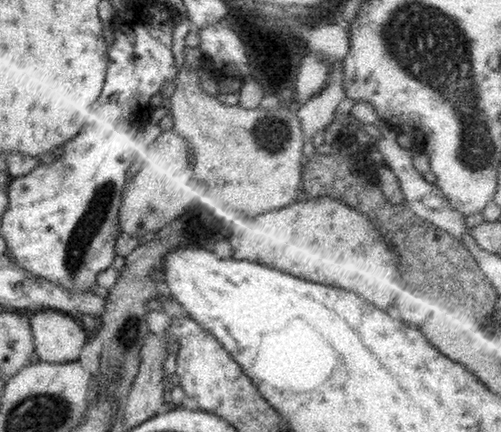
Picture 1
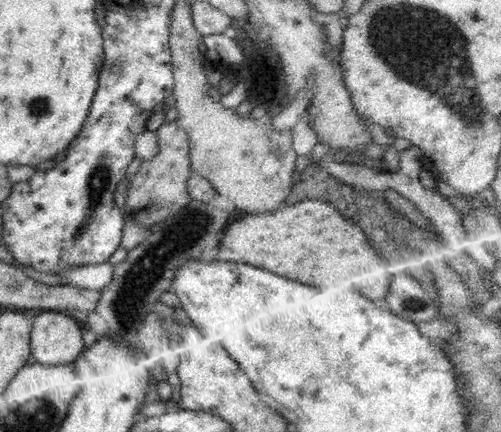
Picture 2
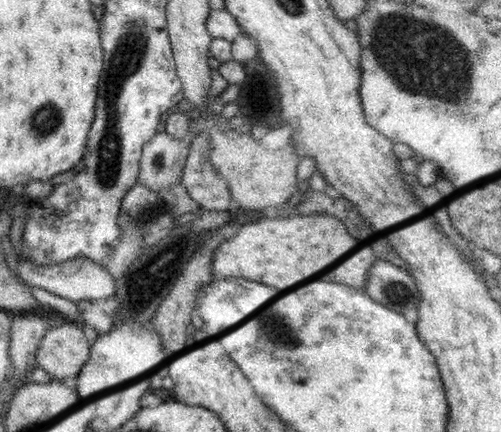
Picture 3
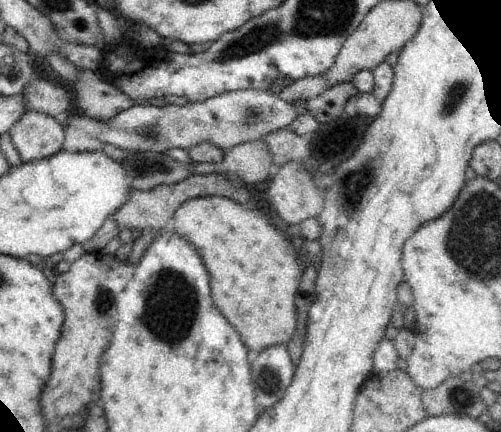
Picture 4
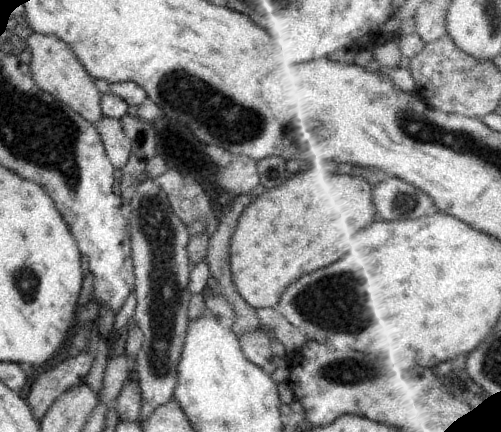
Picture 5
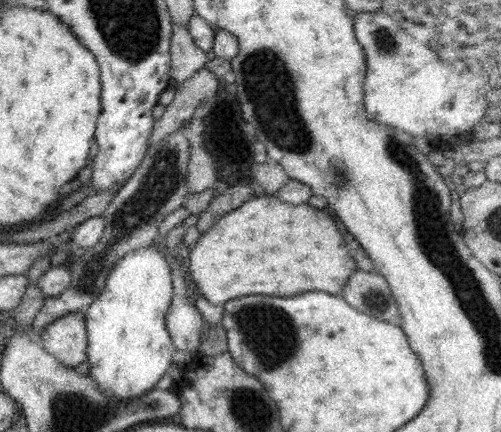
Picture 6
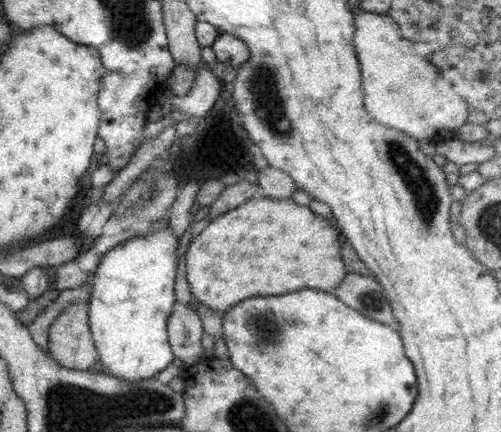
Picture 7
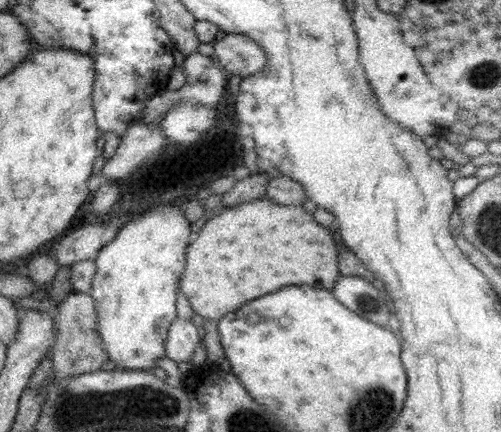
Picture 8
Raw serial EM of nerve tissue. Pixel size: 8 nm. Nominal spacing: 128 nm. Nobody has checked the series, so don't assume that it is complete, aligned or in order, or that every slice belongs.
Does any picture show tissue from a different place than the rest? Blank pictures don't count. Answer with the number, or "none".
none

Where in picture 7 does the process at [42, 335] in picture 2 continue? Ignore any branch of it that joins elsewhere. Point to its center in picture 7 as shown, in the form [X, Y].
[71, 342]

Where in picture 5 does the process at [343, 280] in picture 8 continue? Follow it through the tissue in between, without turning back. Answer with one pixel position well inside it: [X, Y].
[393, 200]

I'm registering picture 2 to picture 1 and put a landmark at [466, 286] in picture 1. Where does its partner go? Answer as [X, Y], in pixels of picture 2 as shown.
[472, 287]

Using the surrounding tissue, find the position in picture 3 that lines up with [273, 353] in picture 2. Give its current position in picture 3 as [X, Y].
[264, 343]

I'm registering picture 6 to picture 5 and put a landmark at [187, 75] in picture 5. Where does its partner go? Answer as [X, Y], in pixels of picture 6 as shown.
[282, 60]

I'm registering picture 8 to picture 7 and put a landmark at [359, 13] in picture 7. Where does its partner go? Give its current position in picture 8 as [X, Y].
[359, 13]

